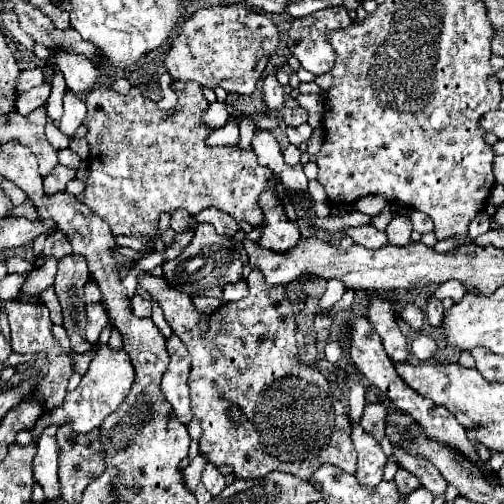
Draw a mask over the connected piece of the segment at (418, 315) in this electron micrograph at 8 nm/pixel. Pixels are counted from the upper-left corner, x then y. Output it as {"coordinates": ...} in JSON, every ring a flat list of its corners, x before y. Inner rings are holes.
{"coordinates":[[406,305,406,307,402,307,402,309,398,311,398,315,400,315,414,331,422,329,422,323,424,323,424,311,422,311,418,305]]}

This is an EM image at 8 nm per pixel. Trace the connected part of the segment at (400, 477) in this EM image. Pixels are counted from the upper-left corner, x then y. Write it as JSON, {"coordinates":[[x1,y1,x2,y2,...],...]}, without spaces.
{"coordinates":[[398,469,394,481,398,483,398,489,400,489,402,495,408,495,408,493,412,493,412,491,416,491,416,489,422,487,420,481,414,475,410,475,406,469]]}

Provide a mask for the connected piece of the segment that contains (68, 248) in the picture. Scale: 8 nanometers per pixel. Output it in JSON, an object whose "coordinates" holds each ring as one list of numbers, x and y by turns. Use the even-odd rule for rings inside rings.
{"coordinates":[[54,233,46,239,44,243,44,251,42,251,42,257,54,257,54,259,60,259,60,257,66,257,72,253,72,245,68,241,68,237,64,233]]}

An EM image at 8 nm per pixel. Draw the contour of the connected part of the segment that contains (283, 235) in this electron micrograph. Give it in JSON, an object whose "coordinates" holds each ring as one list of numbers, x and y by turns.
{"coordinates":[[274,187,266,189,260,195,260,207,264,211,264,221,262,221,264,231,258,239,258,245,272,251,292,249,300,241,300,229,296,227,296,223,292,223,286,217,284,205]]}

